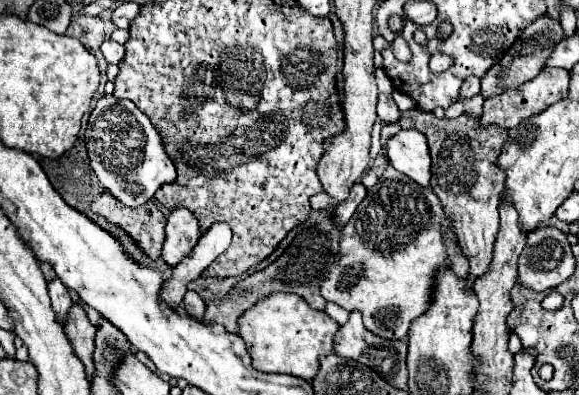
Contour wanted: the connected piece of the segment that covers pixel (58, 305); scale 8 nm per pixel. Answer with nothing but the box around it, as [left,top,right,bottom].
[48,278,72,322]

